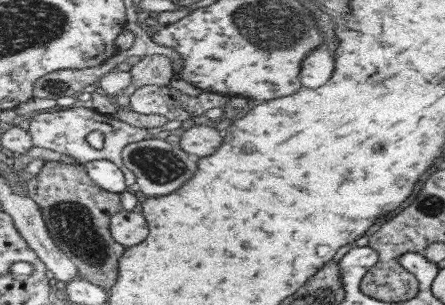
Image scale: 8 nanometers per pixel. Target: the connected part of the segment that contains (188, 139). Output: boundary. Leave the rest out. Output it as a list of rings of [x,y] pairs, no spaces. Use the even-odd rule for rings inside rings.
[[[194,124],[179,134],[181,148],[200,160],[216,153],[225,142],[225,134],[213,126]]]

